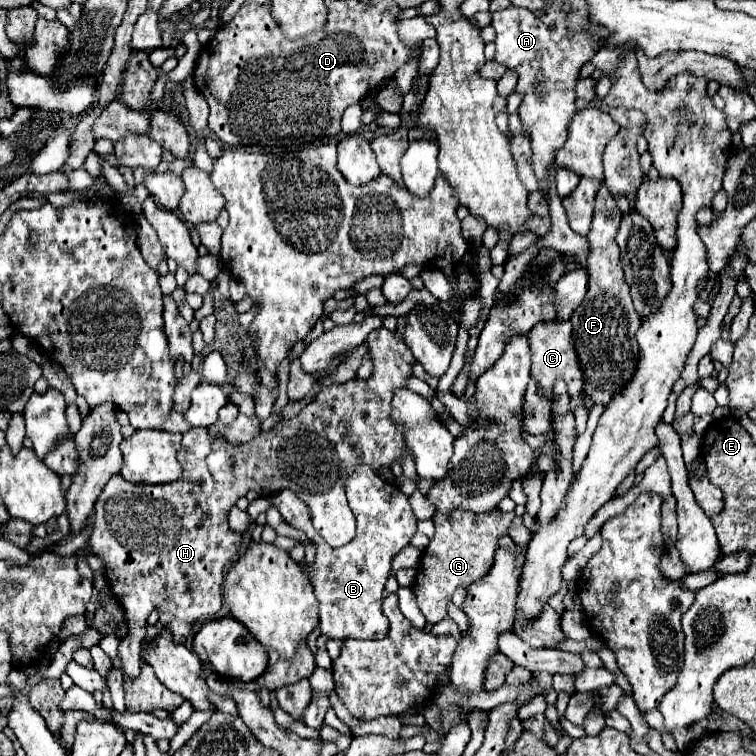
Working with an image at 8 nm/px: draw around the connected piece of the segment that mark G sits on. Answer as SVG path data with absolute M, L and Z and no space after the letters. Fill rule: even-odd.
M500 509L480 515L470 511L452 511L448 515L434 515L432 519L436 525L436 535L422 551L422 559L416 569L414 595L426 621L436 625L448 617L448 603L452 601L452 593L458 587L468 589L490 571L498 549L498 539L508 533L514 513L504 513Z

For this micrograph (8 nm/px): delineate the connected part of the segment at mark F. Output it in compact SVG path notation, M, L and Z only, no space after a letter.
M602 187L596 195L594 221L588 233L590 239L590 257L588 257L588 293L578 305L576 313L570 317L572 339L578 353L584 393L592 403L608 405L616 393L620 393L634 377L638 367L638 343L634 333L642 325L642 319L636 315L630 299L630 287L624 281L624 271L620 263L620 249L616 243L616 233L620 227L622 213L616 207L608 189Z

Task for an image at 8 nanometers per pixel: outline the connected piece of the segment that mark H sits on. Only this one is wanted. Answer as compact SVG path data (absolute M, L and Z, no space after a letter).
M382 327L368 335L368 347L370 357L374 357L374 373L370 379L362 381L356 377L344 385L322 387L296 417L280 421L272 427L272 431L262 431L248 443L230 445L222 437L210 441L210 429L204 427L184 433L180 449L184 479L180 479L180 483L168 483L168 487L148 487L146 483L128 483L120 473L108 479L98 501L94 503L92 523L86 523L92 527L86 549L104 561L104 575L110 591L126 611L128 635L120 641L118 647L124 675L136 677L140 673L140 643L146 635L146 619L154 607L160 607L160 623L174 633L176 643L186 641L192 625L198 619L210 617L220 611L224 577L228 569L238 561L242 549L242 535L234 533L228 527L228 511L248 491L270 497L288 487L308 503L314 529L326 539L328 545L342 547L344 543L354 539L356 517L352 515L352 509L348 509L344 481L360 463L366 463L376 471L378 467L390 467L396 459L400 461L402 453L406 451L402 431L390 419L390 401L392 391L396 387L404 387L406 377L412 373L410 365L414 363L406 343L398 335Z

